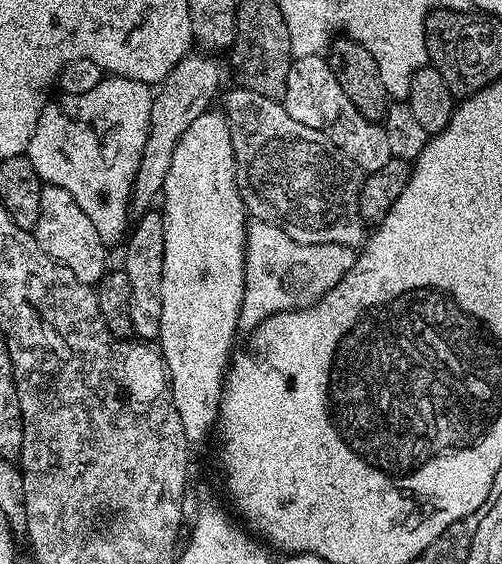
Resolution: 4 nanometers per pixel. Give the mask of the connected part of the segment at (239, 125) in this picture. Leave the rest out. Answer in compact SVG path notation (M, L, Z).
M232 87L221 97L222 112L231 122L231 142L235 156L235 178L243 206L254 220L264 221L273 227L281 227L289 239L297 239L302 245L337 243L359 247L364 244L365 222L359 214L359 192L364 174L321 131L297 123L287 108L278 101L265 99L257 91Z

